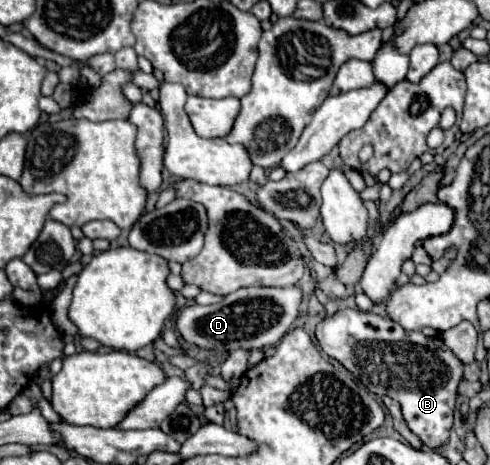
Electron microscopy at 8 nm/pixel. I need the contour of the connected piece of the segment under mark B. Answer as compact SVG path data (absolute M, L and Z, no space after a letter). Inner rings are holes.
M343 309L317 325L321 349L349 369L371 393L389 395L401 405L405 425L429 449L441 449L449 441L457 387L463 379L463 363L439 337L407 331L389 317Z

